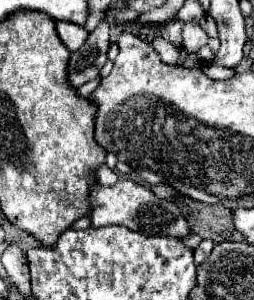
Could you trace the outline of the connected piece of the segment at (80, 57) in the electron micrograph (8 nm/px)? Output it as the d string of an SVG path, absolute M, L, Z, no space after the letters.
M100 22L94 32L90 32L88 40L82 44L80 50L72 52L68 60L68 82L72 88L86 84L88 80L98 78L100 68L106 64L108 56L108 22Z

